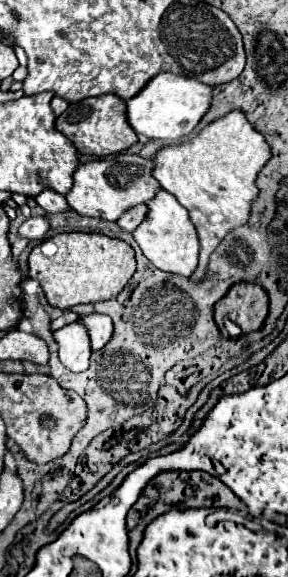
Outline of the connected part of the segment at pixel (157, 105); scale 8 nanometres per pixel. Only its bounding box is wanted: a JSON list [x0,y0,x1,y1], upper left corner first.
[125,72,211,142]

